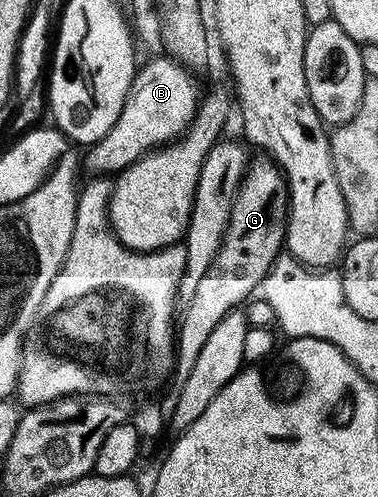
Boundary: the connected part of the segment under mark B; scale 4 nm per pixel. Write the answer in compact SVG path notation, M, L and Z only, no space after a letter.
M169 56L154 58L137 67L124 108L116 124L84 154L84 170L90 176L114 176L143 154L161 148L186 133L200 105L200 93L194 87L195 75Z

